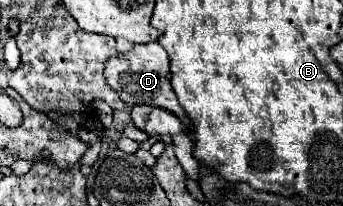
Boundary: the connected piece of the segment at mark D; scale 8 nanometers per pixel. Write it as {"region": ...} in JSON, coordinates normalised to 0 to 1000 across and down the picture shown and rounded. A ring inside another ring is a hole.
{"region":[[[461,204],[391,214],[391,233],[379,252],[344,252],[338,272],[327,272],[315,291],[315,311],[303,330],[303,369],[309,369],[309,398],[321,408],[321,427],[350,456],[350,485],[362,505],[373,505],[373,515],[443,505],[443,515],[484,524],[484,534],[507,544],[548,612],[548,573],[536,563],[536,534],[525,524],[525,505],[501,447],[501,417],[496,417],[490,301],[496,301],[490,262]]]}

